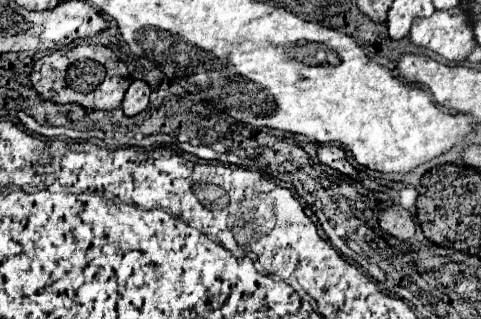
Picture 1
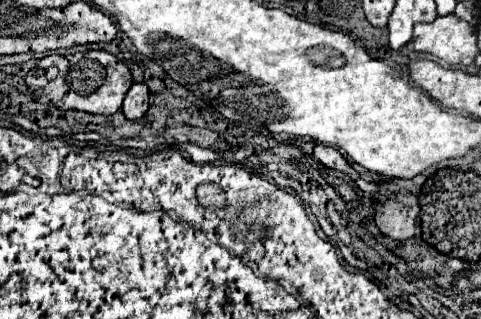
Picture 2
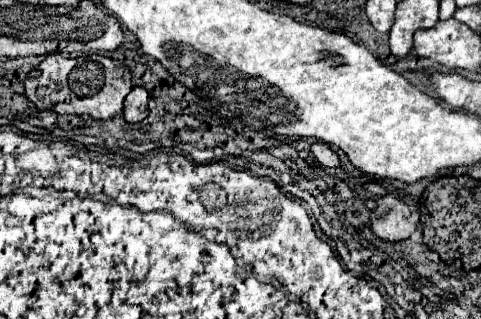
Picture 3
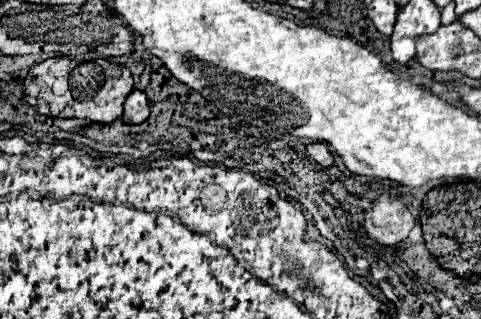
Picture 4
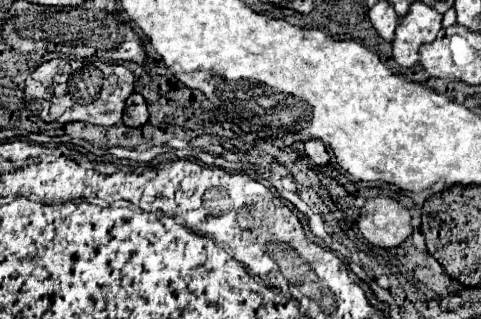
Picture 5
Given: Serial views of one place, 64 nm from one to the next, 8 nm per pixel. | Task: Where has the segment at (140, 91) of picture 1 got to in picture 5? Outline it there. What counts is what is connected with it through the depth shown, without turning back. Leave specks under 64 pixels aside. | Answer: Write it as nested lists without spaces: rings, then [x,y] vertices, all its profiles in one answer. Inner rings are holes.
[[[134,92],[128,102],[126,102],[126,110],[124,110],[124,118],[122,122],[126,126],[132,126],[132,128],[138,128],[138,126],[144,126],[148,120],[148,104],[144,100],[142,94]]]

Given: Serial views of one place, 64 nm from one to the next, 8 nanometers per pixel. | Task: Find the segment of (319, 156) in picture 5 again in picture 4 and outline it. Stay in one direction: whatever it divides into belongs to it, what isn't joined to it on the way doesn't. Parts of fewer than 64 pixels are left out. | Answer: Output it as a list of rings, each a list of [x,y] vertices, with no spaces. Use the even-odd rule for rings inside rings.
[[[314,142],[314,144],[308,144],[306,148],[308,148],[308,154],[310,154],[320,166],[332,166],[332,164],[334,164],[334,156],[332,156],[332,152],[328,150],[326,144]]]

